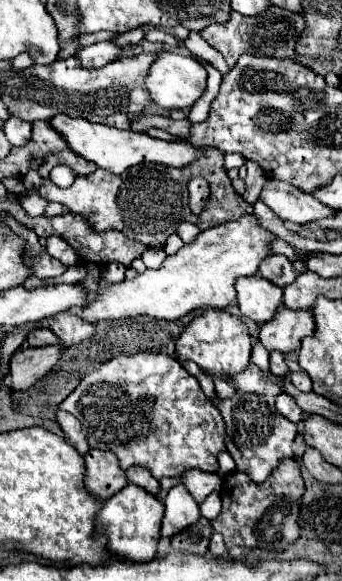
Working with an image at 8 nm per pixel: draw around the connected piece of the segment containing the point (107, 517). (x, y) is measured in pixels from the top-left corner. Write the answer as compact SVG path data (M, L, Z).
M127 484L119 494L103 502L101 510L95 516L95 536L107 538L109 552L115 558L131 562L149 562L157 554L163 510L163 504L155 496L147 494L143 488L135 484Z

